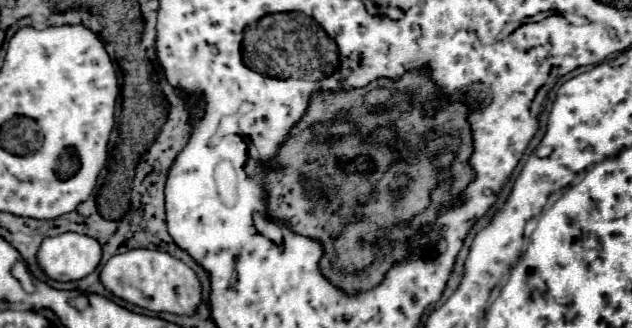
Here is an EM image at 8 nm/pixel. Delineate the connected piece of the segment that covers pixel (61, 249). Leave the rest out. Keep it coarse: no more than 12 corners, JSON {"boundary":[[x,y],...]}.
{"boundary":[[80,233],[46,237],[38,263],[50,279],[78,281],[102,261]]}

